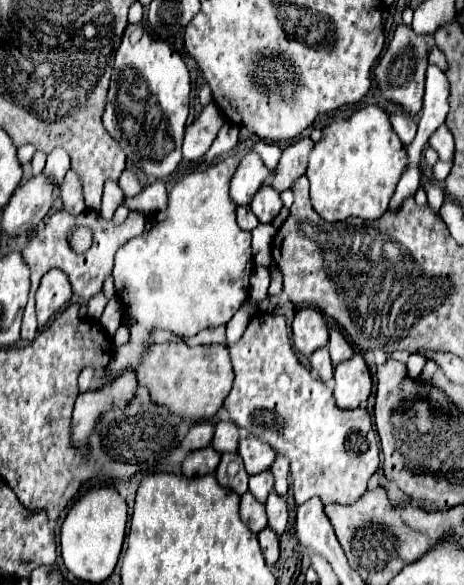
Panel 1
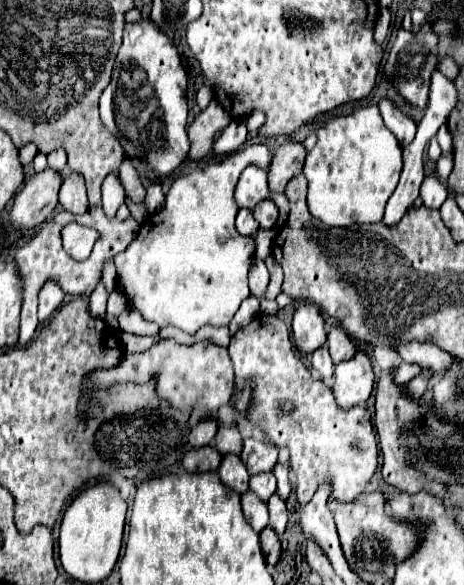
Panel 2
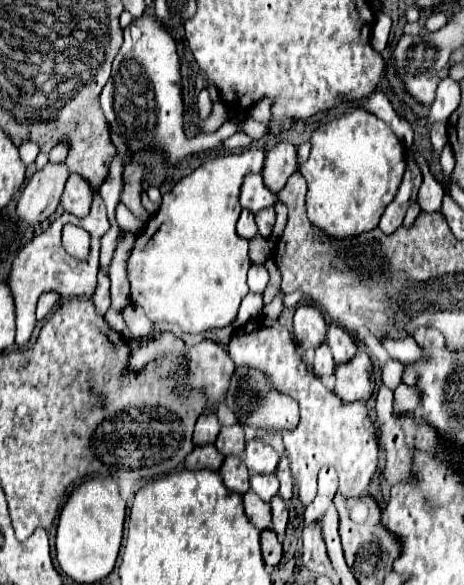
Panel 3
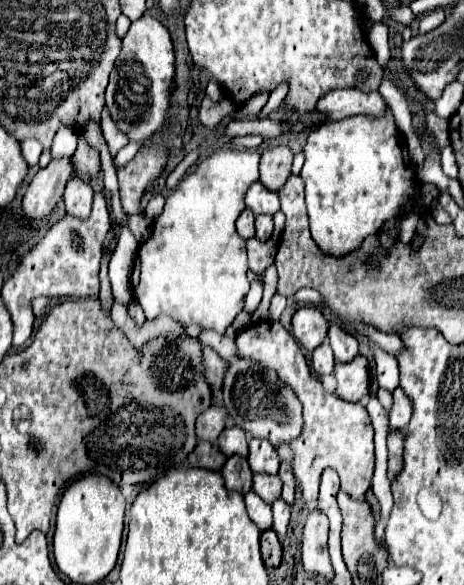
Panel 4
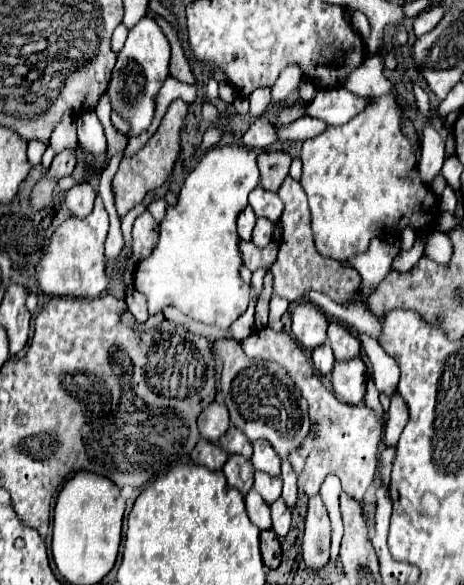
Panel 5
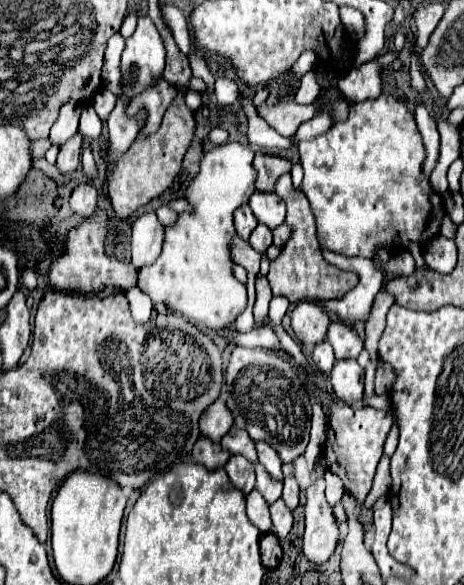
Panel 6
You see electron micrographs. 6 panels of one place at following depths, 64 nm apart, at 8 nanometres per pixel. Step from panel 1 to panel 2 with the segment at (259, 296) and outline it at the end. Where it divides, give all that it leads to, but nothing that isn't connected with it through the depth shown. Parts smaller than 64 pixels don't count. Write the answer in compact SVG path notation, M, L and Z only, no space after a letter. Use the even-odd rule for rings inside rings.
M255 259L248 274L248 284L251 295L262 298L265 296L270 281L269 271L262 260Z

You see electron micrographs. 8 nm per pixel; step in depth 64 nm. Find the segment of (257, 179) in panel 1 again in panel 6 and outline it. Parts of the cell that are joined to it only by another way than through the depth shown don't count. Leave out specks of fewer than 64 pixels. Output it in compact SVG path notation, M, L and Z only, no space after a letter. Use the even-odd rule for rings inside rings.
M254 192L250 196L250 208L254 212L254 216L258 218L258 222L266 224L268 228L276 228L284 222L284 214L286 214L286 206L284 200L278 198L274 192Z

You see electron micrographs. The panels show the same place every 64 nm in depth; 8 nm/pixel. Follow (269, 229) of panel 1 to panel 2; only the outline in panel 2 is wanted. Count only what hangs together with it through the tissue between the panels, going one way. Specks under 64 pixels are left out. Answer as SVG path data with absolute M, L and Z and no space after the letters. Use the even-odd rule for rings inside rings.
M260 230L254 234L254 242L256 242L256 258L258 260L266 260L272 254L272 242L274 242L276 232L270 230Z

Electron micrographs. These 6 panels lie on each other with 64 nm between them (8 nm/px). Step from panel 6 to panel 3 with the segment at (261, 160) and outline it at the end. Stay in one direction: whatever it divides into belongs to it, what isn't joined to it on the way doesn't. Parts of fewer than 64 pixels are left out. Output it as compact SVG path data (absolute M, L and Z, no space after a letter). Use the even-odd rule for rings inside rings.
M276 144L268 154L266 154L266 164L262 170L264 184L278 194L286 180L298 170L298 148L294 144Z

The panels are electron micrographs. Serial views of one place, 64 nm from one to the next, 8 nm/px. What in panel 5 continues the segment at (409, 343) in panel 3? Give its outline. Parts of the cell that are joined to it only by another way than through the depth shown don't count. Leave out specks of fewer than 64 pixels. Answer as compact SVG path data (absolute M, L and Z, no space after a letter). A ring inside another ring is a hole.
M306 292L304 300L316 304L318 308L324 310L324 314L350 324L354 330L368 334L374 340L378 340L382 336L382 324L380 324L380 320L376 320L376 316L368 314L364 300L352 300L350 306L340 306L340 304L332 302L328 296L318 294L318 292Z

